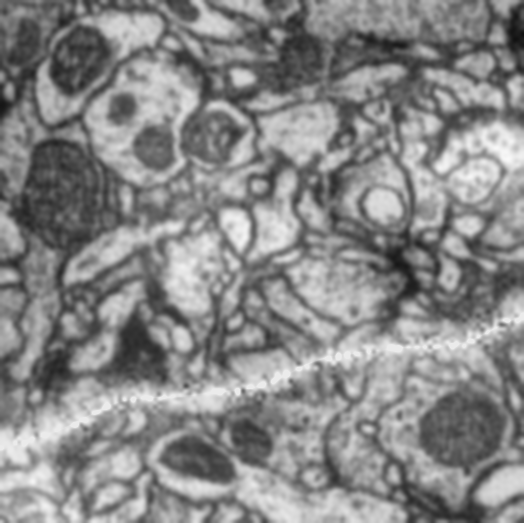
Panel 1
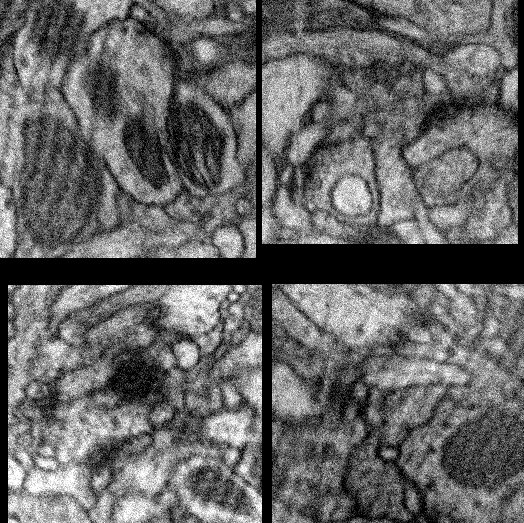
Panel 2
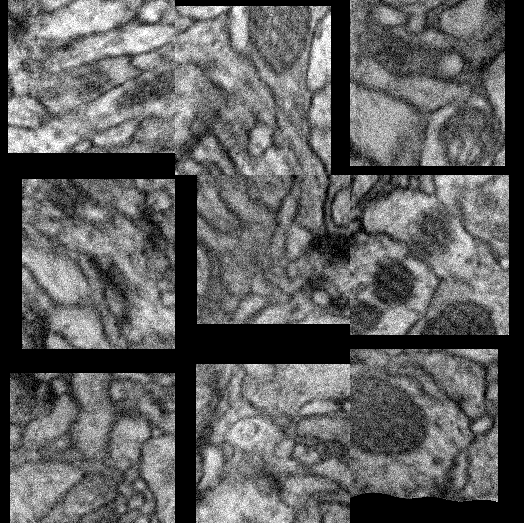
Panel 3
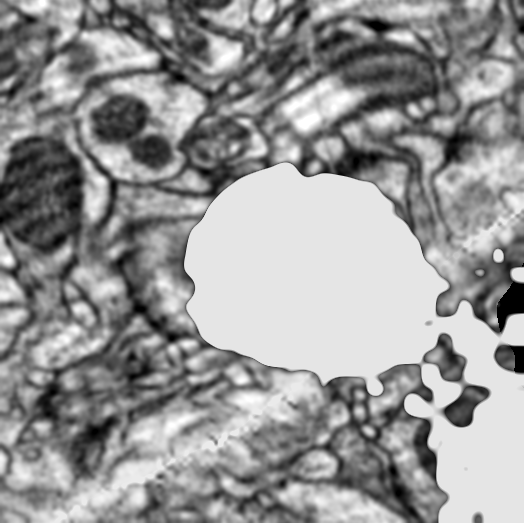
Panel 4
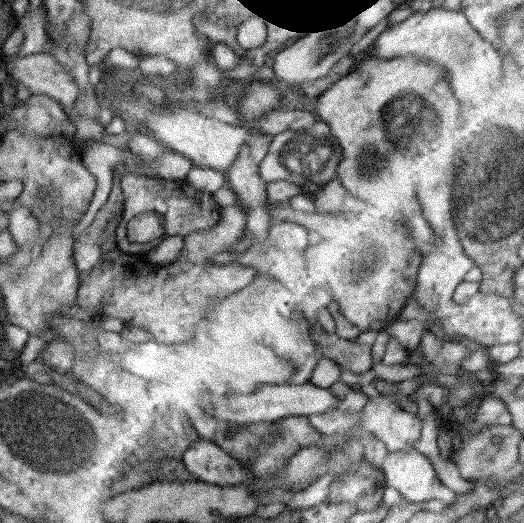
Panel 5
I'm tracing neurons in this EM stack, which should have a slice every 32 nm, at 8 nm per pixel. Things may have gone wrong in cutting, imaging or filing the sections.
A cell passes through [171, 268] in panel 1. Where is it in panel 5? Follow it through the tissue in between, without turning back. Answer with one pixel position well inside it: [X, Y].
[371, 263]

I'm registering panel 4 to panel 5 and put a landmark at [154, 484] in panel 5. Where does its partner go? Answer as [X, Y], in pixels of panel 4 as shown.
[369, 496]

